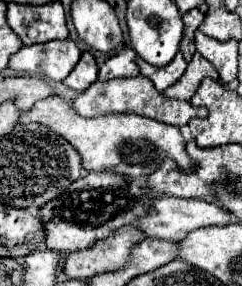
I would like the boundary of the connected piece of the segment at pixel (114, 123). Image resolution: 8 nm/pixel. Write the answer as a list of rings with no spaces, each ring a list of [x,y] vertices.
[[[51,95],[47,99],[37,101],[31,111],[21,113],[21,125],[25,123],[41,123],[51,131],[59,133],[81,155],[81,163],[87,171],[113,171],[129,177],[145,177],[153,173],[165,157],[175,159],[183,171],[191,169],[191,157],[185,151],[185,139],[181,131],[177,127],[141,115],[111,113],[85,119],[77,115],[75,109],[71,109],[71,105],[63,97]]]

